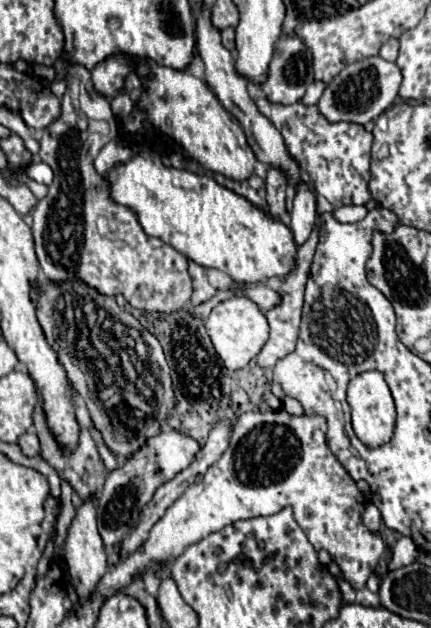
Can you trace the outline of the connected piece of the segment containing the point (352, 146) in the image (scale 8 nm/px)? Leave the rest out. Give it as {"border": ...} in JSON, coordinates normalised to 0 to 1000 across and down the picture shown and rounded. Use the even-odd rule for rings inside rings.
{"border":[[[701,162],[673,169],[631,166],[626,185],[617,188],[659,217],[673,248],[719,280],[733,309],[752,312],[775,331],[807,325],[849,325],[863,315],[854,303],[863,213],[849,210],[845,201],[817,194],[761,194],[733,166],[710,169]]]}

